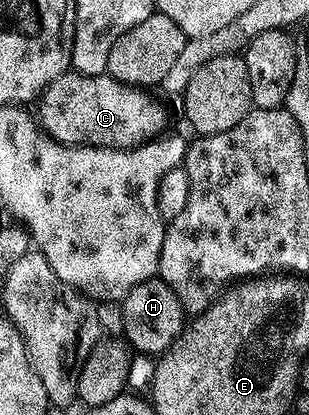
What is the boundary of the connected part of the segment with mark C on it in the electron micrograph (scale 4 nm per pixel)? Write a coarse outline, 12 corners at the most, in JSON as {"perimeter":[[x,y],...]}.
{"perimeter":[[68,73],[37,100],[56,143],[130,149],[167,113],[110,75]]}

